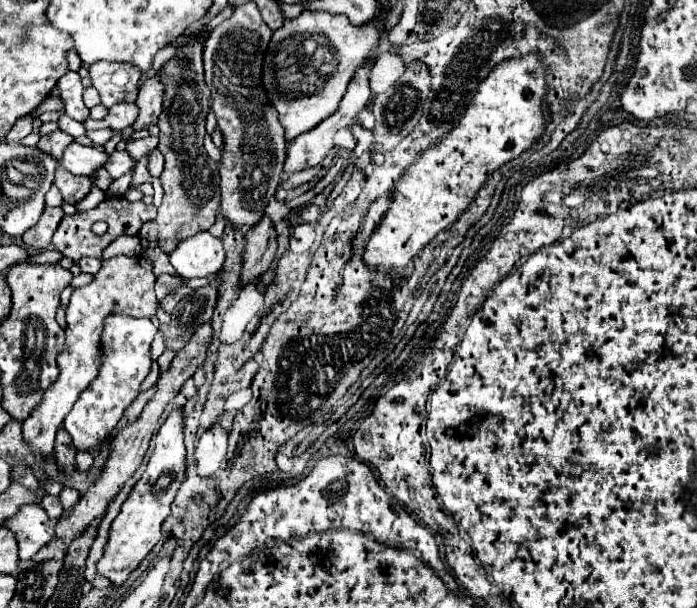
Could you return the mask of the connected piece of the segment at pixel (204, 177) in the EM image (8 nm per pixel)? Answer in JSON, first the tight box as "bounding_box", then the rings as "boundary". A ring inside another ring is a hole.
{"bounding_box":[156,36,220,254],"boundary":[[[194,36],[186,46],[180,48],[180,52],[162,68],[162,82],[166,86],[164,94],[164,110],[158,116],[158,128],[160,128],[160,144],[158,150],[166,158],[164,172],[160,176],[162,188],[164,188],[164,200],[158,208],[156,224],[158,224],[158,248],[166,254],[170,254],[180,240],[190,238],[202,230],[208,230],[218,212],[220,212],[220,174],[218,174],[218,162],[214,162],[206,150],[204,150],[204,126],[206,126],[206,114],[210,106],[210,88],[204,82],[204,68],[202,68],[202,42],[196,42],[200,38]]]}

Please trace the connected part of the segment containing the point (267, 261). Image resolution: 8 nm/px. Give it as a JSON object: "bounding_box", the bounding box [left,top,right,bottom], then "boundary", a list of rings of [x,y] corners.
{"bounding_box":[240,218,276,288],"boundary":[[[262,218],[254,228],[246,232],[246,248],[242,252],[242,270],[240,270],[240,288],[248,286],[254,280],[260,280],[262,274],[270,268],[276,254],[276,232],[268,218]]]}

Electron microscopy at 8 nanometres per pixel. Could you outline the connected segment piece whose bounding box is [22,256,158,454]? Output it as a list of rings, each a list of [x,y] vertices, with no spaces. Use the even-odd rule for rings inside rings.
[[[118,256],[110,260],[102,260],[102,268],[94,274],[94,280],[82,288],[74,288],[70,306],[66,310],[66,344],[58,354],[60,376],[46,390],[42,402],[30,412],[30,418],[22,424],[24,440],[36,454],[52,454],[54,436],[70,408],[74,406],[80,392],[96,378],[98,374],[98,356],[100,356],[100,334],[102,322],[108,314],[128,314],[128,316],[146,316],[152,318],[156,314],[156,294],[154,294],[156,276],[152,274],[152,264],[142,256]]]

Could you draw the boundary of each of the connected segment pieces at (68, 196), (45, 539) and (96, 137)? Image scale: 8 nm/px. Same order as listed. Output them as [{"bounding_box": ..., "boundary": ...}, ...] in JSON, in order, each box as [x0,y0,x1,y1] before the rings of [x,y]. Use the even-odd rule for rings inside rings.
[{"bounding_box":[54,168,92,204],"boundary":[[[58,168],[56,178],[54,178],[54,186],[62,192],[62,198],[66,202],[74,204],[90,192],[92,182],[88,176],[76,176],[76,174],[70,174],[70,172]]]},{"bounding_box":[4,504,56,560],"boundary":[[[26,504],[14,518],[4,520],[8,528],[16,534],[20,560],[30,560],[42,546],[46,546],[54,538],[56,520],[46,514],[40,504]]]},{"bounding_box":[86,130,112,146],"boundary":[[[88,130],[86,136],[96,144],[96,146],[104,146],[108,142],[108,138],[112,136],[112,130]]]}]

